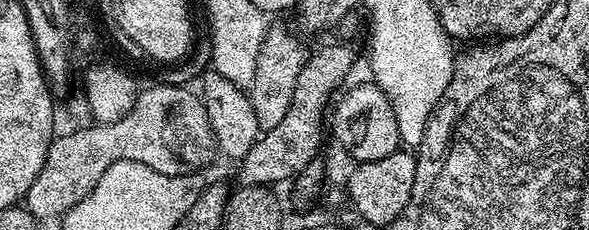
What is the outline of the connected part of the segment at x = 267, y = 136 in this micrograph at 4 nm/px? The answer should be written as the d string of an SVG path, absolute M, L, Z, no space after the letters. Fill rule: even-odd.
M332 41L332 44L316 51L314 49L309 54L302 71L298 73L290 108L285 117L272 130L264 131L241 159L236 180L239 186L273 186L286 179L291 180L319 156L322 131L326 129L324 109L327 105L329 108L332 99L332 96L329 96L345 81L356 61L353 49L351 44Z

